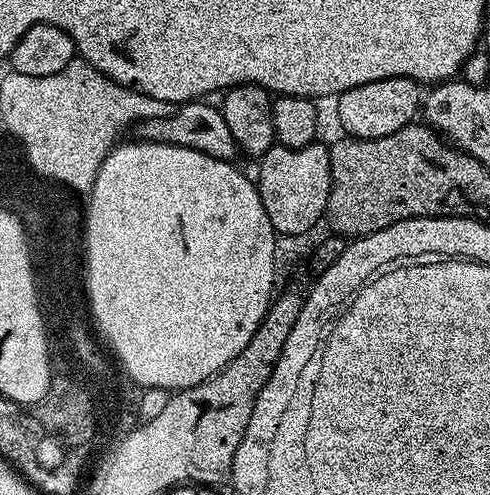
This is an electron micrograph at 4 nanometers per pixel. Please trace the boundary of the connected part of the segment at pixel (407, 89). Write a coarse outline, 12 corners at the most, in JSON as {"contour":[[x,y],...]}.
{"contour":[[388,77],[337,96],[356,139],[388,137],[419,118],[424,91]]}

